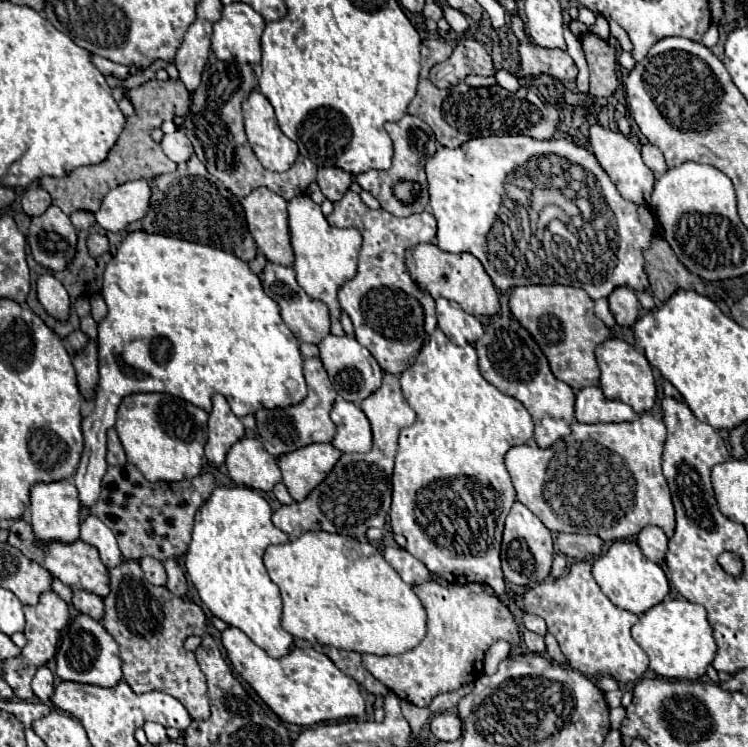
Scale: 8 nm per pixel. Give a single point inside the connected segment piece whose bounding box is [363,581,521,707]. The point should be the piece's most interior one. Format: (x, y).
(463, 621)

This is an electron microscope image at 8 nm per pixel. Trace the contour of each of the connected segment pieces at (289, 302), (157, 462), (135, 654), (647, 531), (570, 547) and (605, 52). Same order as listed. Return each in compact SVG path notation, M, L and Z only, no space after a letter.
M267 263L267 269L263 271L263 289L269 297L273 297L281 305L281 317L285 325L293 331L293 335L301 341L307 343L319 343L331 333L331 317L329 317L329 307L323 301L317 301L309 297L295 279L295 271L285 265L273 265Z
M133 393L123 397L115 429L129 463L137 465L147 481L183 481L199 475L207 441L207 411L167 393Z
M133 559L121 561L121 565L109 569L109 587L111 593L103 599L105 615L101 623L119 645L123 679L135 693L169 693L185 705L193 719L207 719L209 697L205 675L201 673L195 655L183 647L183 641L189 635L205 633L207 619L203 609L191 599L181 599L175 593L169 593L169 589L165 599L165 589L145 581L139 563Z
M647 525L639 531L637 535L637 545L641 547L643 555L649 559L649 561L655 561L655 563L661 563L665 559L665 553L667 553L667 535L655 527L655 525Z
M571 533L557 535L557 547L561 553L587 563L593 563L595 557L601 555L603 543L605 541L601 541L601 537L593 535L571 535Z
M593 33L583 35L581 45L585 49L585 57L589 63L589 73L591 73L589 95L611 97L619 85L615 49L609 47L603 39L599 39Z

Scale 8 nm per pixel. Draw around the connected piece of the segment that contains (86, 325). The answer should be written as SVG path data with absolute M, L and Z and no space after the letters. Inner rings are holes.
M88 315L80 319L80 329L88 336L95 339L95 341L97 341L98 336L97 328L98 328L97 323L94 321L91 315Z

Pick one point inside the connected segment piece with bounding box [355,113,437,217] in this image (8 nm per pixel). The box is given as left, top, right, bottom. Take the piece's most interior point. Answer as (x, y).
(402, 190)

